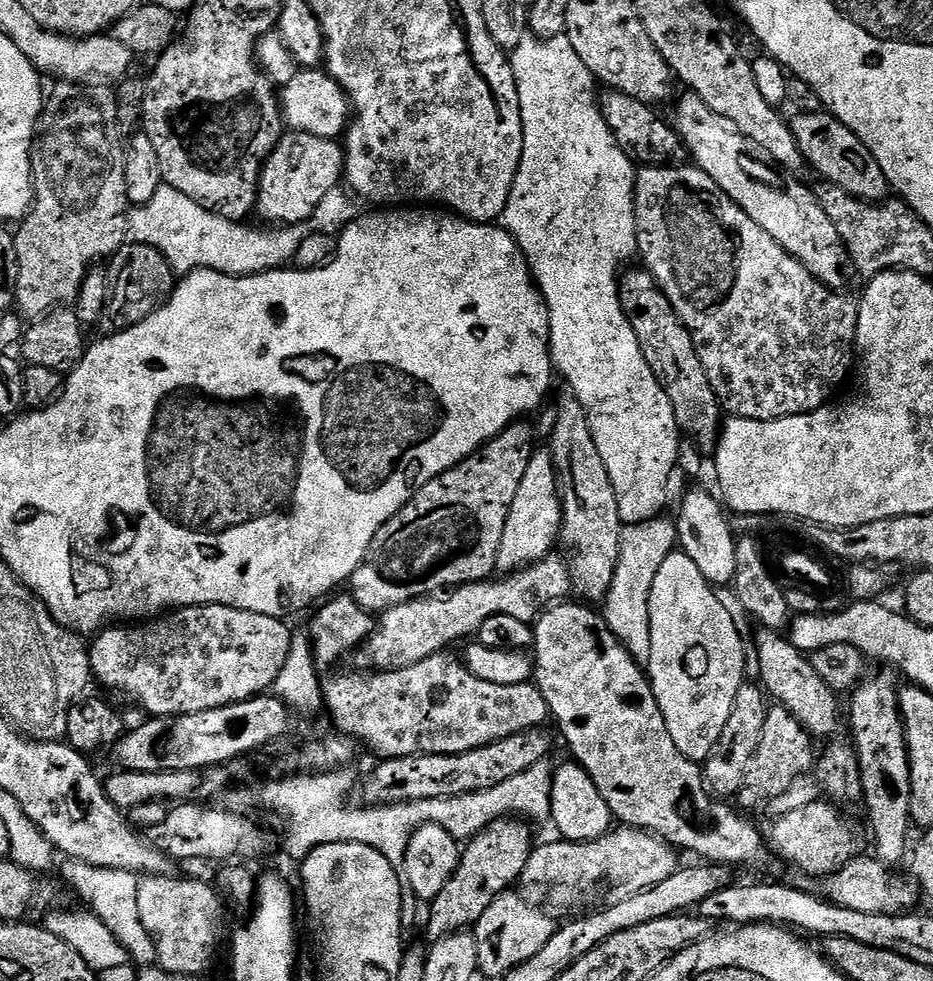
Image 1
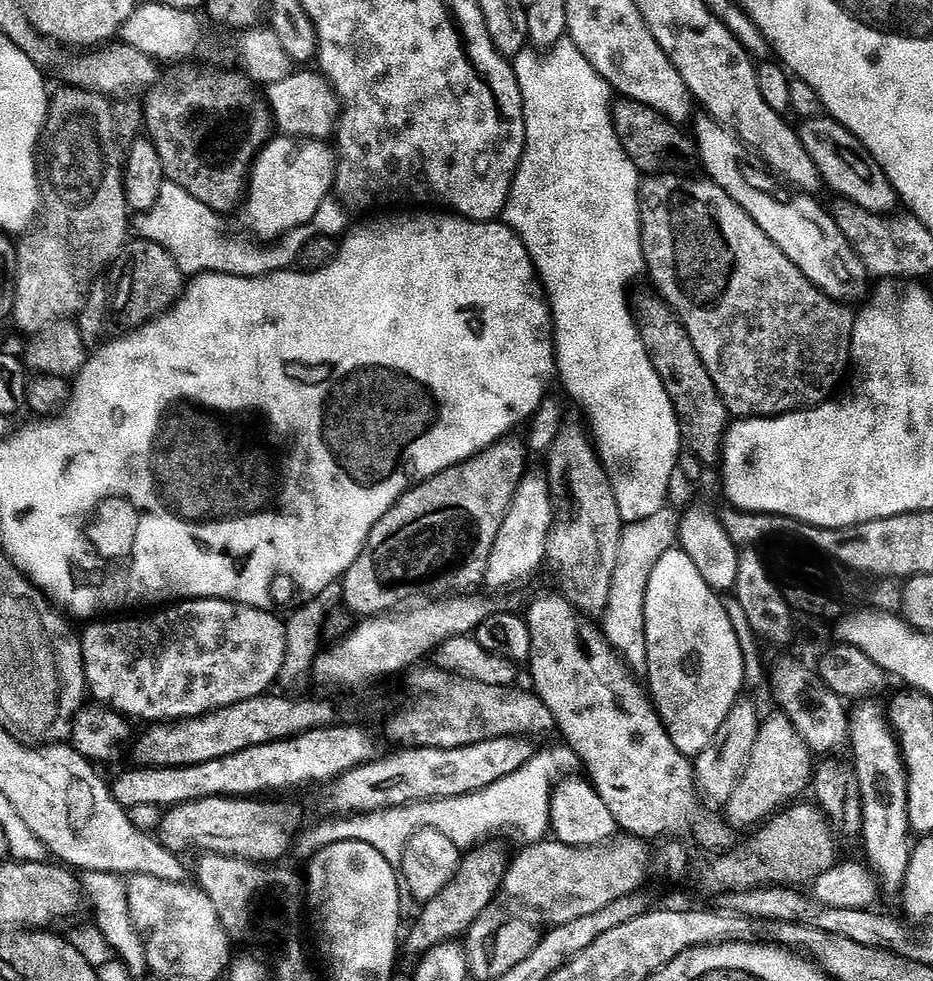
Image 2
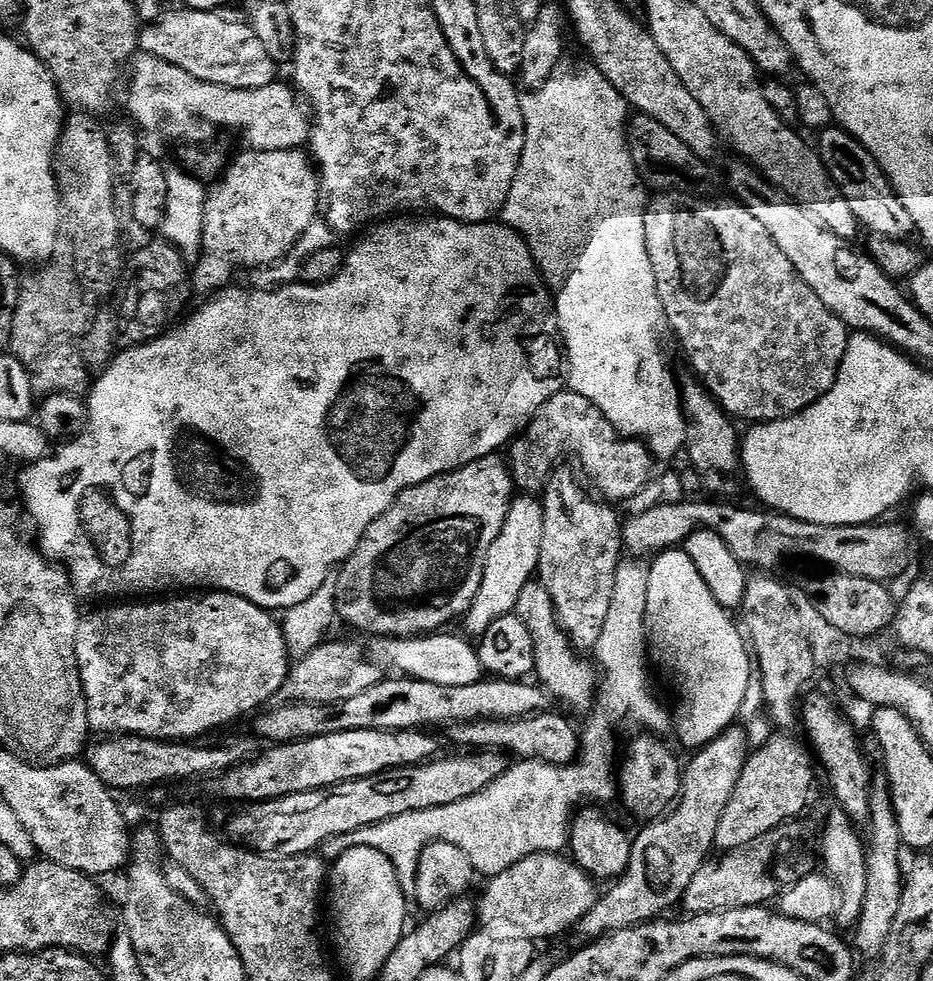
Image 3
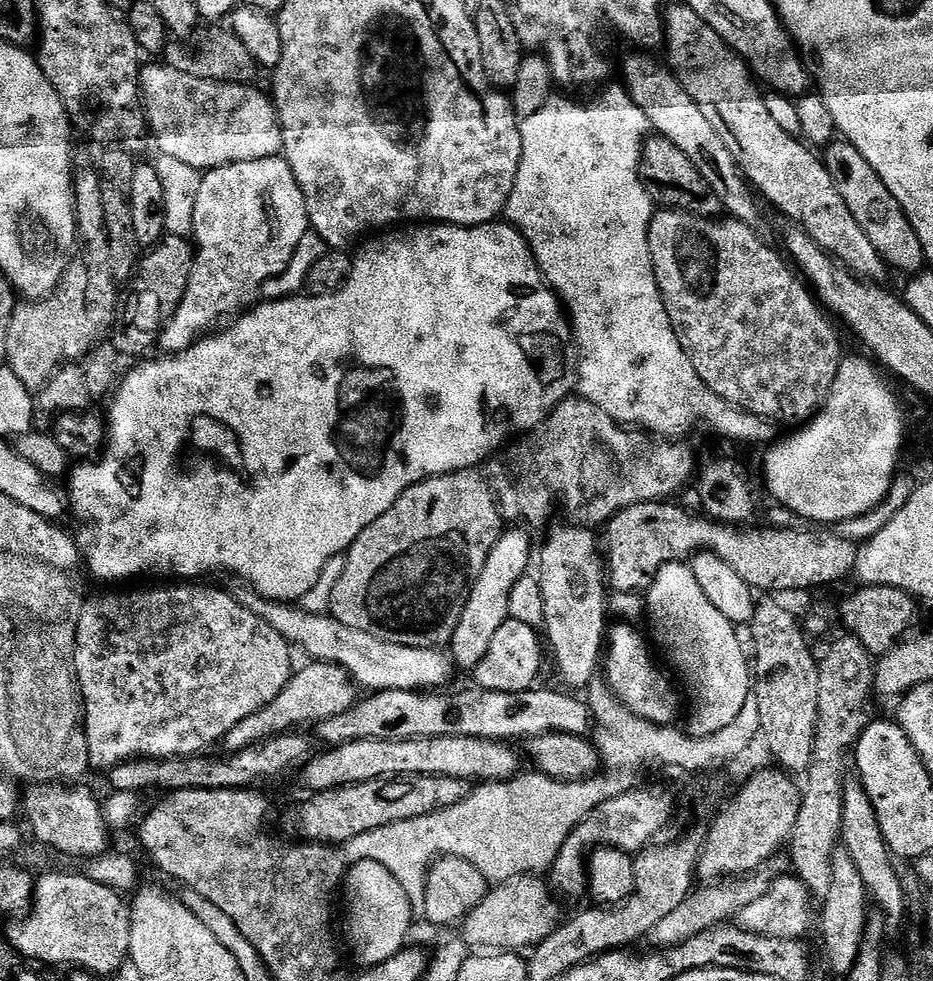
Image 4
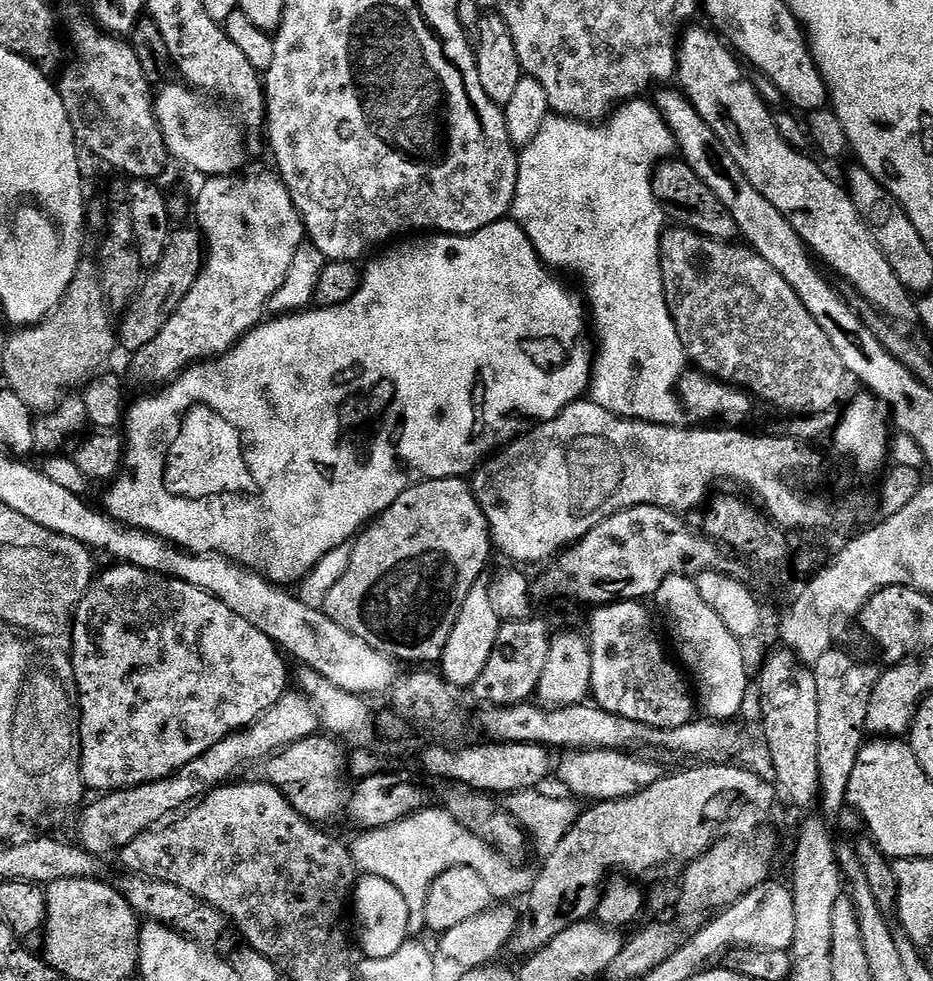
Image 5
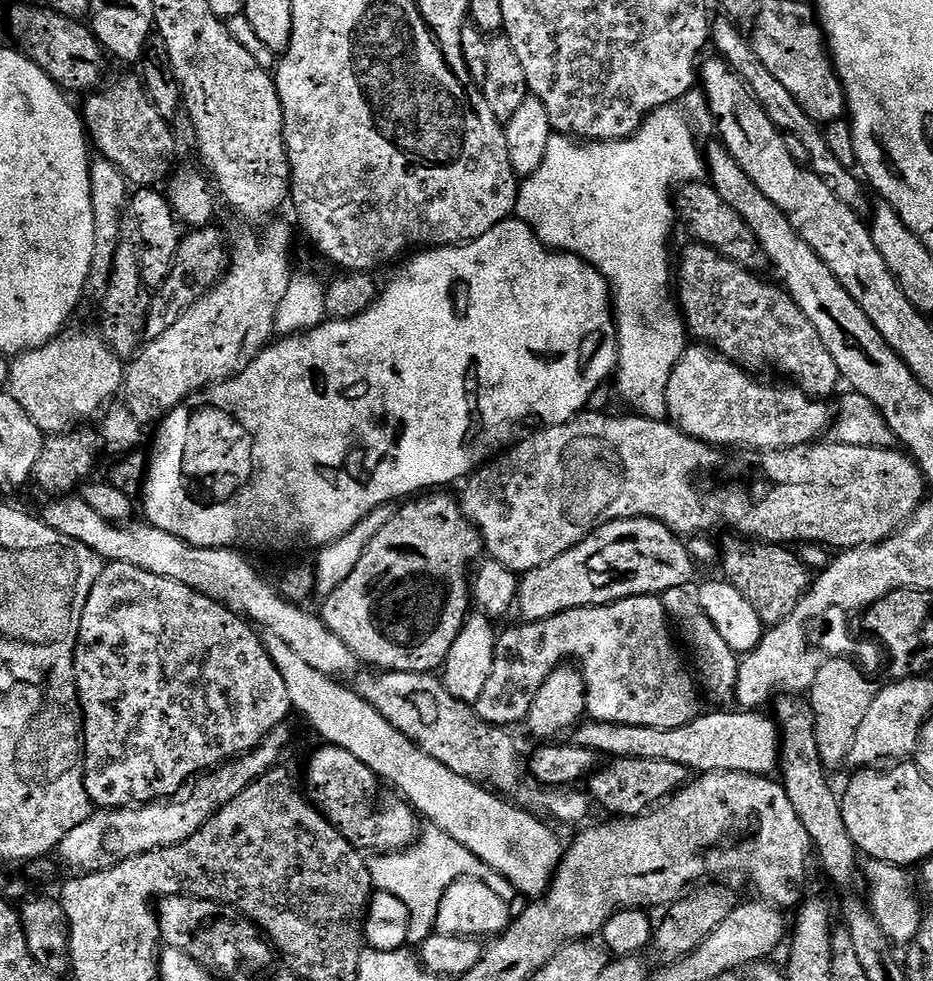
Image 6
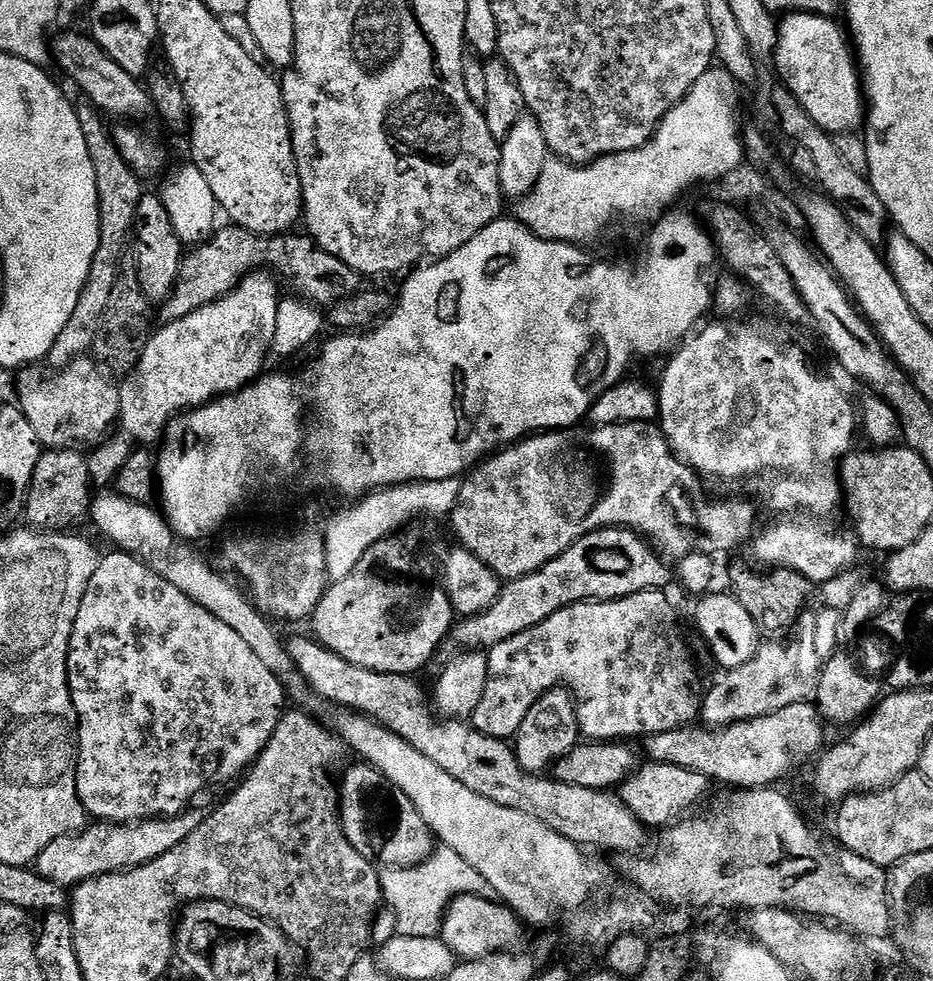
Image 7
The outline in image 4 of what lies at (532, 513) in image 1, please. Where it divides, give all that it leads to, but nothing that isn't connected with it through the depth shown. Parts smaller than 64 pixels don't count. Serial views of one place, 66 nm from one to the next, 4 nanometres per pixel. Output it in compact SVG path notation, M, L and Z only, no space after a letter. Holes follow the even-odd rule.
M512 526L509 530L501 531L495 546L490 550L486 558L486 566L482 566L482 574L472 587L472 593L468 595L460 610L460 617L454 622L452 628L452 643L450 655L457 669L475 670L478 662L486 658L486 650L490 650L490 638L494 638L498 626L506 622L509 617L508 603L511 600L511 591L514 586L529 571L528 563L534 560L534 544L527 536L529 533L523 527Z

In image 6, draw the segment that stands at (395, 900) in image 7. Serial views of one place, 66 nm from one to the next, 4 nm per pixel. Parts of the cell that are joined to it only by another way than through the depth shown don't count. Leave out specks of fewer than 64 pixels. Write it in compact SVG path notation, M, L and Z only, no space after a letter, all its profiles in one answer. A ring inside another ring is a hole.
M431 826L425 829L425 832L423 829L408 847L401 848L399 852L382 852L367 857L373 889L394 894L394 898L398 898L398 902L406 906L408 944L412 946L420 946L428 936L435 933L438 902L455 880L462 880L466 876L481 880L486 882L486 886L490 886L490 890L494 890L494 894L505 898L511 897L514 892L509 880L502 878L502 874L498 874L490 866L486 866L486 862L482 862L474 853L466 850L466 846L454 842L450 834Z

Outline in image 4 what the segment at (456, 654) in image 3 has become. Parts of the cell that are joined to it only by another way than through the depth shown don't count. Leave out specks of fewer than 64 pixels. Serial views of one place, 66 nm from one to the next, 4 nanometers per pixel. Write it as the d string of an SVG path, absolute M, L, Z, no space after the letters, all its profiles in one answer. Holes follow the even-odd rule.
M251 590L239 593L238 599L246 610L258 614L266 626L274 626L278 634L289 645L301 648L313 661L330 663L343 670L361 689L369 693L386 690L444 690L458 669L449 653L444 648L415 648L398 646L394 642L382 642L374 634L365 634L363 630L350 630L342 626L330 614L315 616L312 612L303 612L300 606L288 602L268 600Z

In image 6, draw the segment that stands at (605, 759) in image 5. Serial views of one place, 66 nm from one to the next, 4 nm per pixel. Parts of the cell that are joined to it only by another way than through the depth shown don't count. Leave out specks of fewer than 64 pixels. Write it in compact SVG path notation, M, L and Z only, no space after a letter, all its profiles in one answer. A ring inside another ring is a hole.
M658 758L613 759L605 764L608 764L605 768L604 765L597 767L592 773L586 784L586 792L595 803L597 800L608 814L616 818L644 815L663 804L690 779L689 769L678 766L678 762L658 762Z

